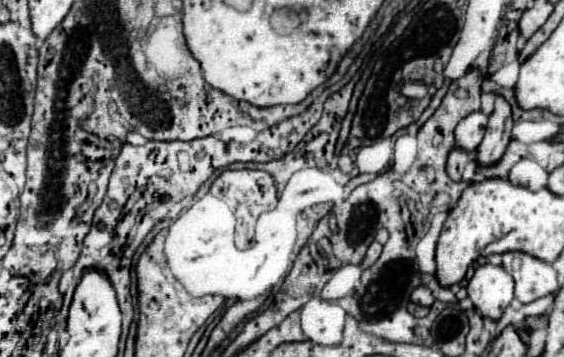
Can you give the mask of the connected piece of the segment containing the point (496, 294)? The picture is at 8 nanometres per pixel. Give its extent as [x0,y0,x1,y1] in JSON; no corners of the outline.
[467,263,513,321]

